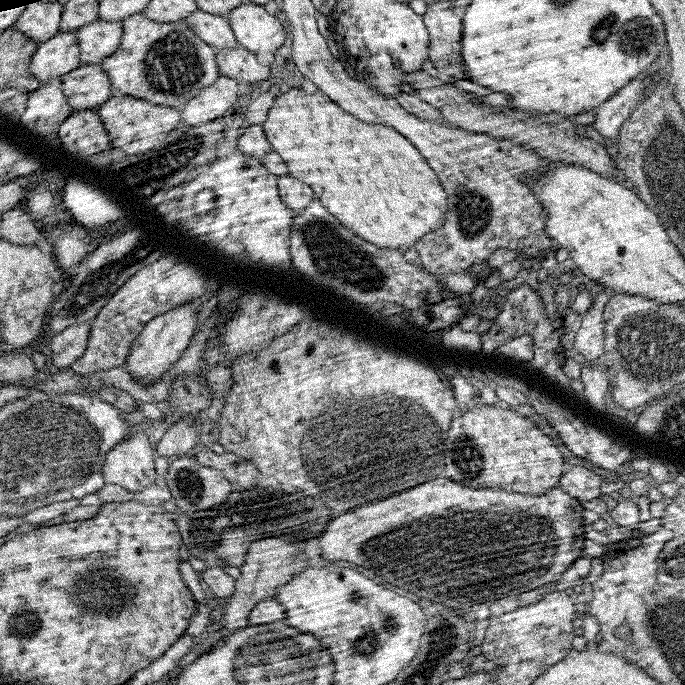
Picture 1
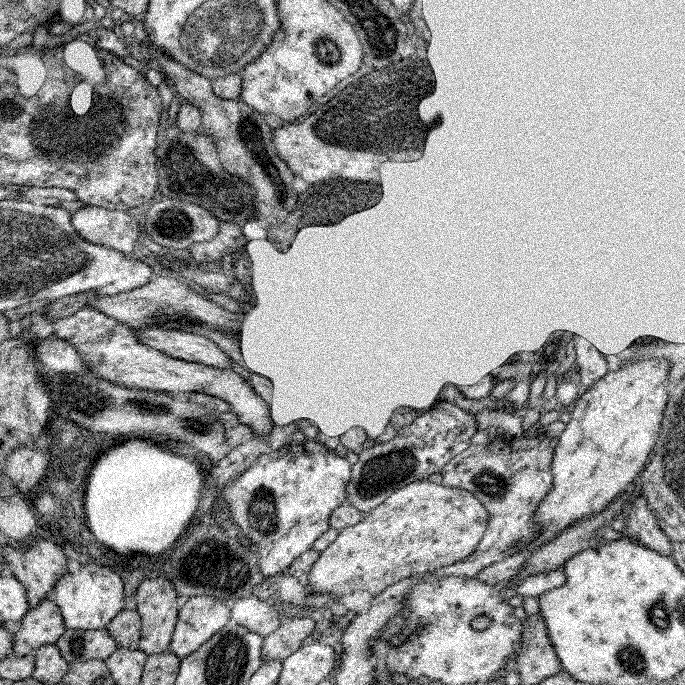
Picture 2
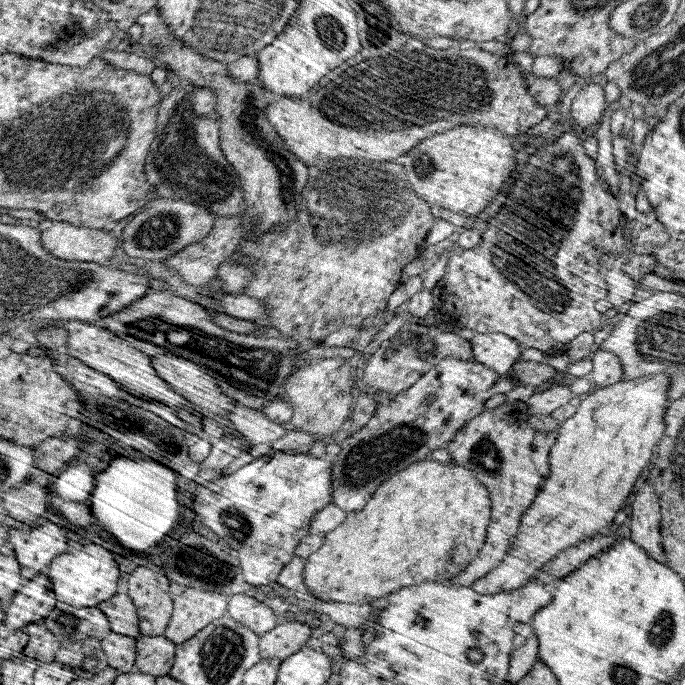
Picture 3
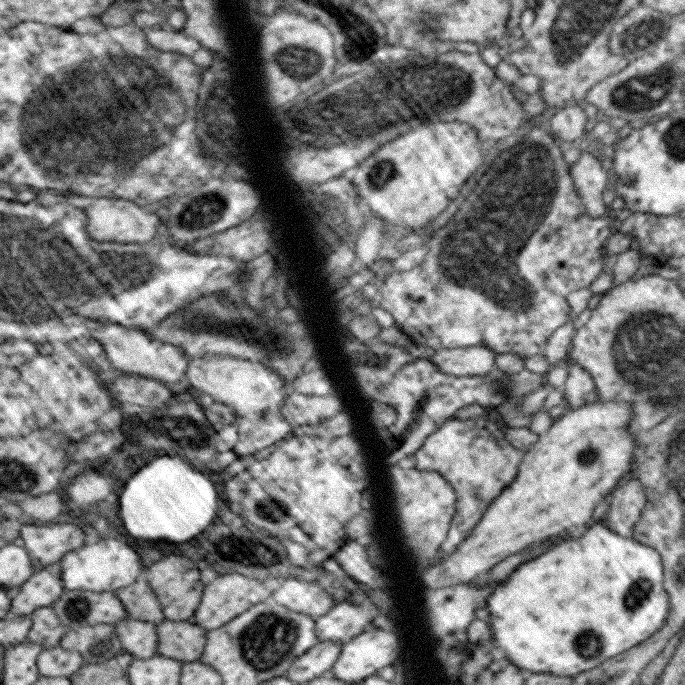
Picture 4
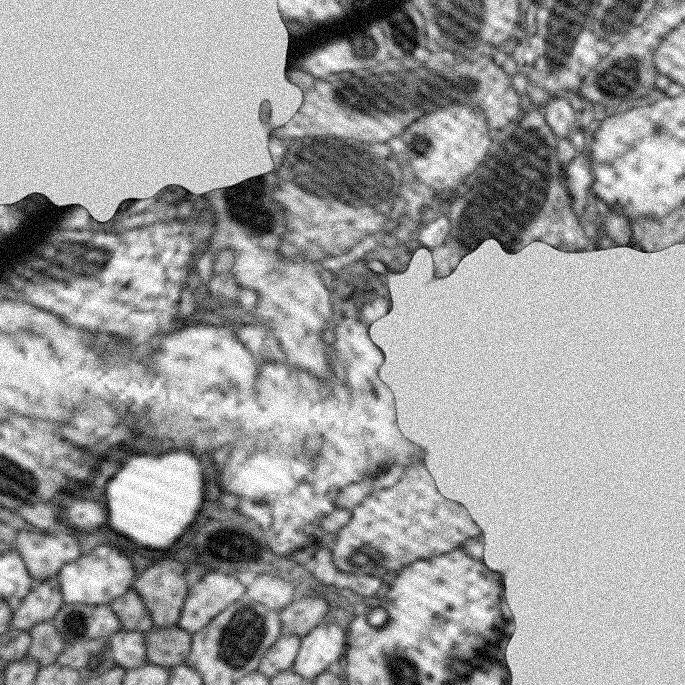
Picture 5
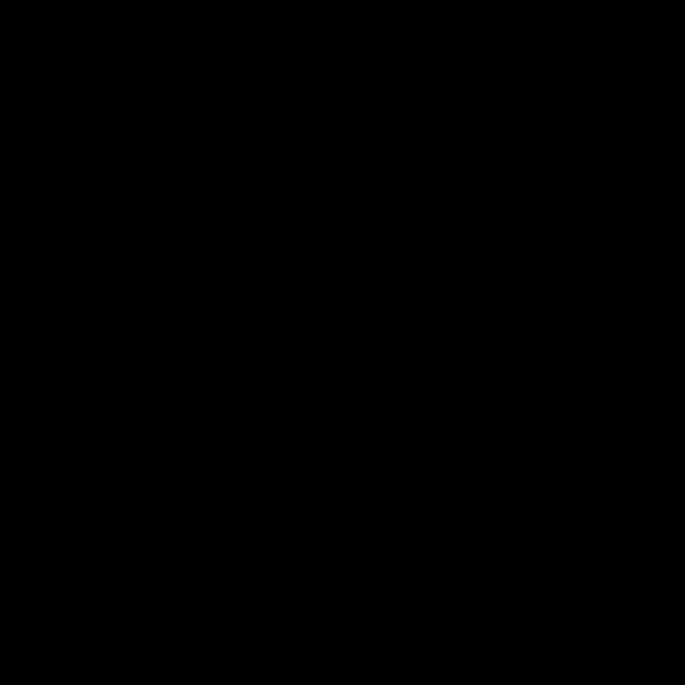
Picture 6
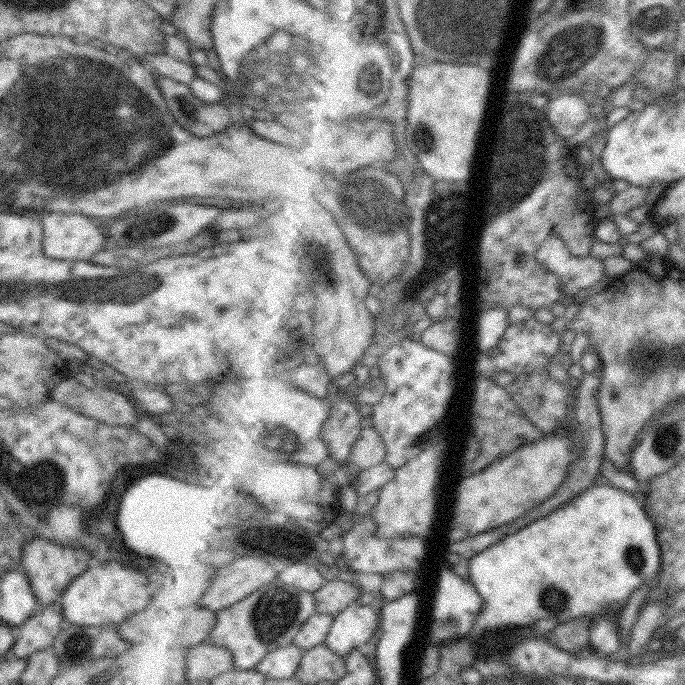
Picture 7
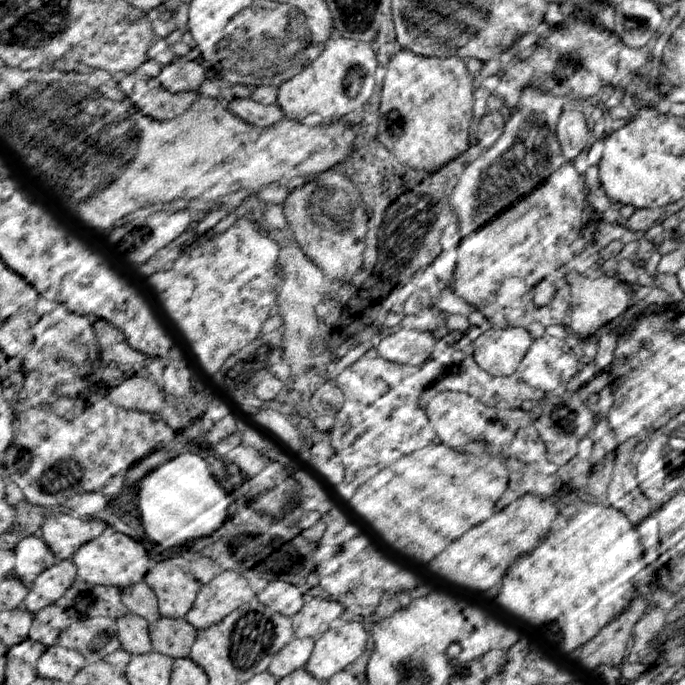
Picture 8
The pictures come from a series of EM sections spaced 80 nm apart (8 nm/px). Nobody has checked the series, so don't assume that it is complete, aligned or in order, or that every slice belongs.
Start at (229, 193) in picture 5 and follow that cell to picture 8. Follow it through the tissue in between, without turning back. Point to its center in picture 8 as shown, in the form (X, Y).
(304, 286)

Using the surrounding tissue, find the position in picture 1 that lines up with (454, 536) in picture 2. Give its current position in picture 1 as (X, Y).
(408, 172)

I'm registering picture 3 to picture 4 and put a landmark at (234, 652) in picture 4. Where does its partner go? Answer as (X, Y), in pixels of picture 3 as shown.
(197, 666)

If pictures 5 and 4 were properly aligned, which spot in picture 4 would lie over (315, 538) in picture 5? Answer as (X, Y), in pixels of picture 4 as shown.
(345, 542)

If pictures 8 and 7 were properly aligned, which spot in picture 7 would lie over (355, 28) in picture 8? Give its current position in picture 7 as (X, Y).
(369, 34)

